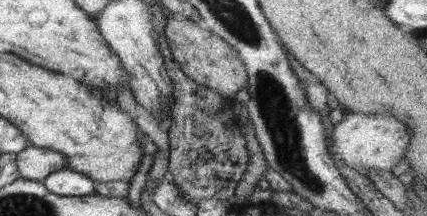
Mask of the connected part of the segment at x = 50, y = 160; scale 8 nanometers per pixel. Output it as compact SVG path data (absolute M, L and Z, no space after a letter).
M31 145L16 154L16 164L20 177L29 181L42 181L55 170L68 168L62 153Z

